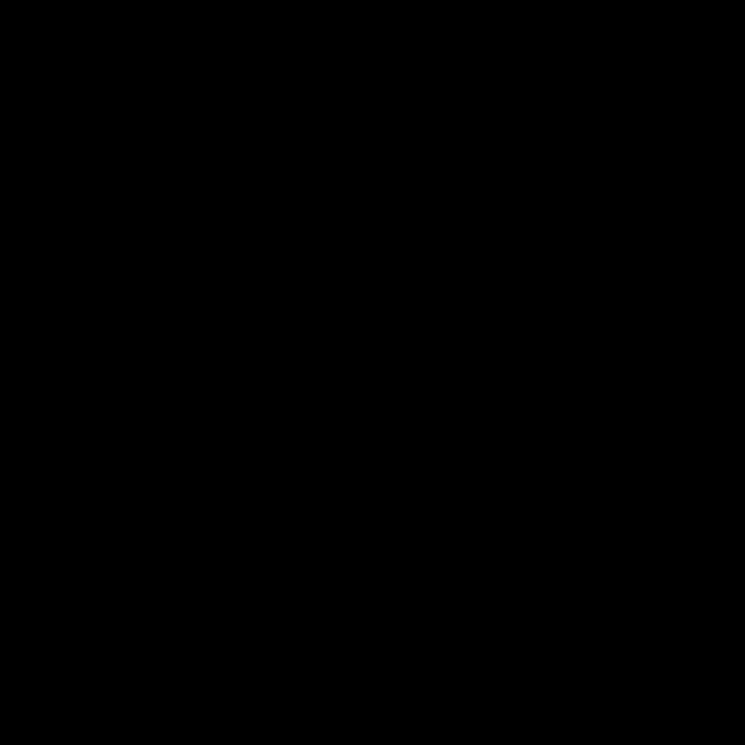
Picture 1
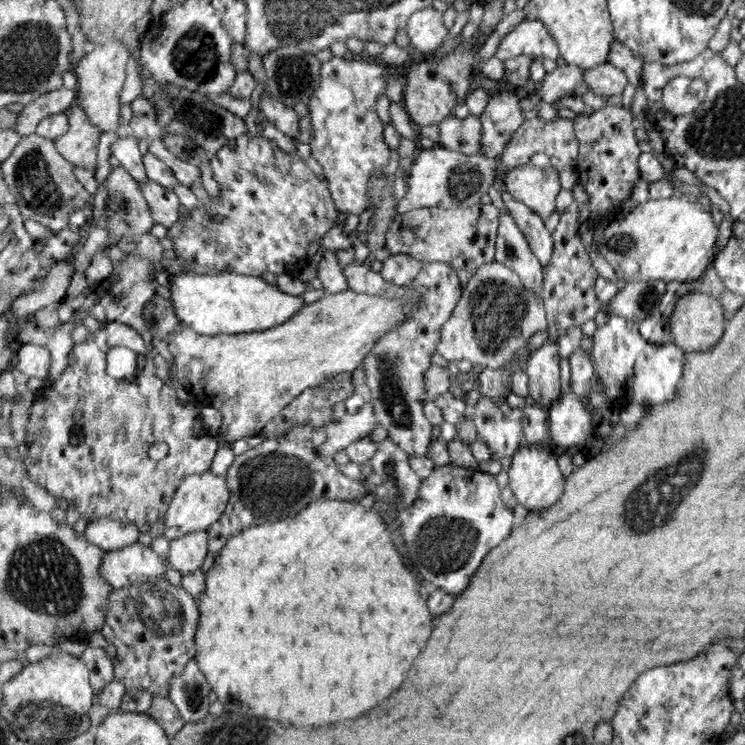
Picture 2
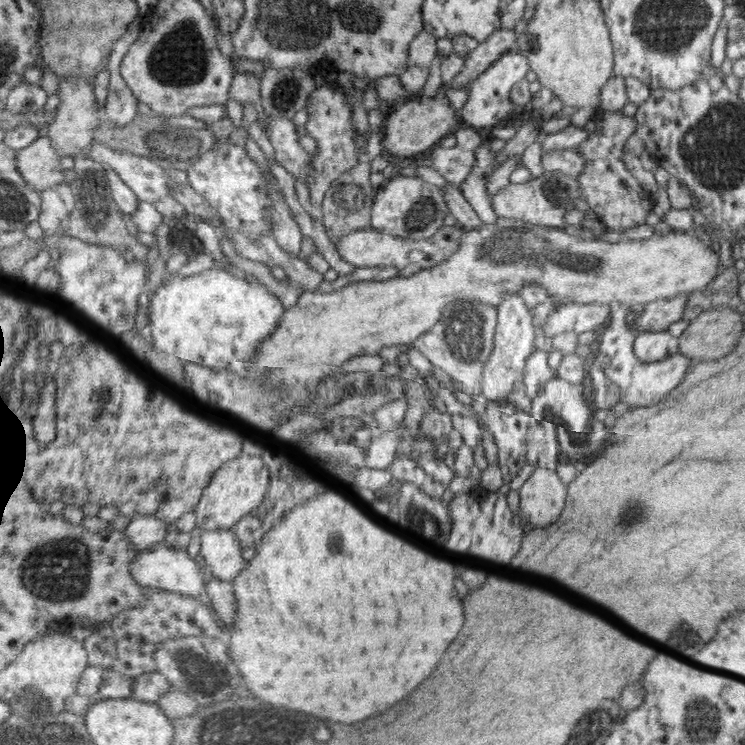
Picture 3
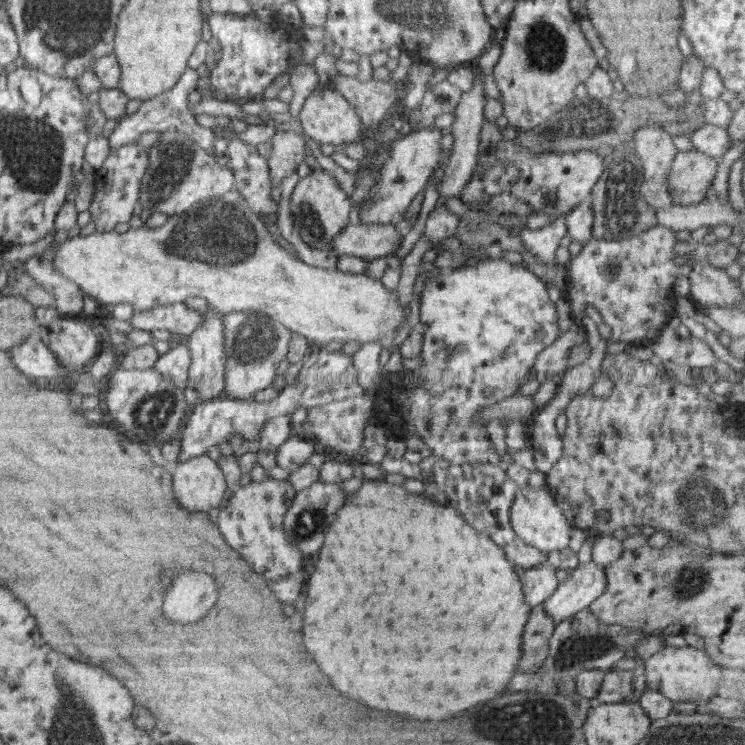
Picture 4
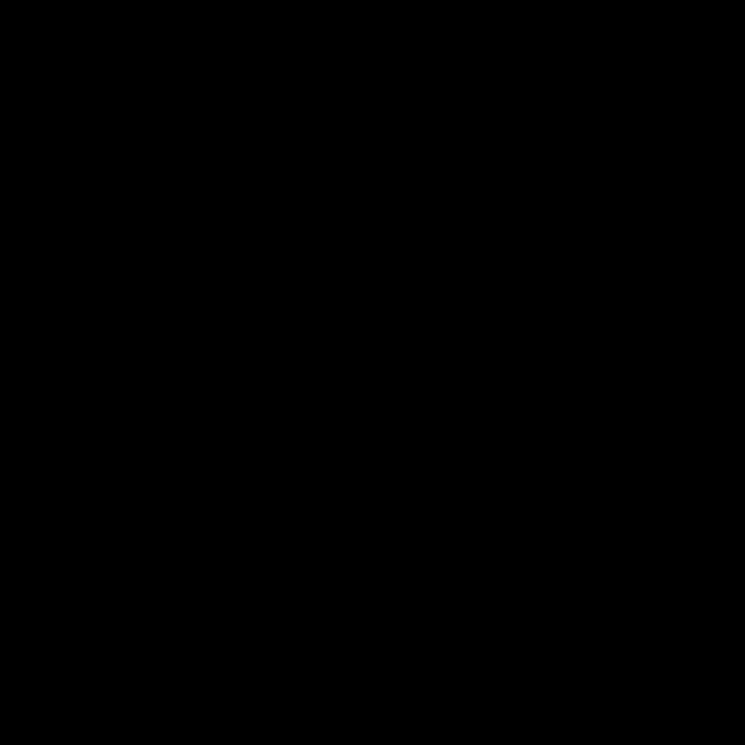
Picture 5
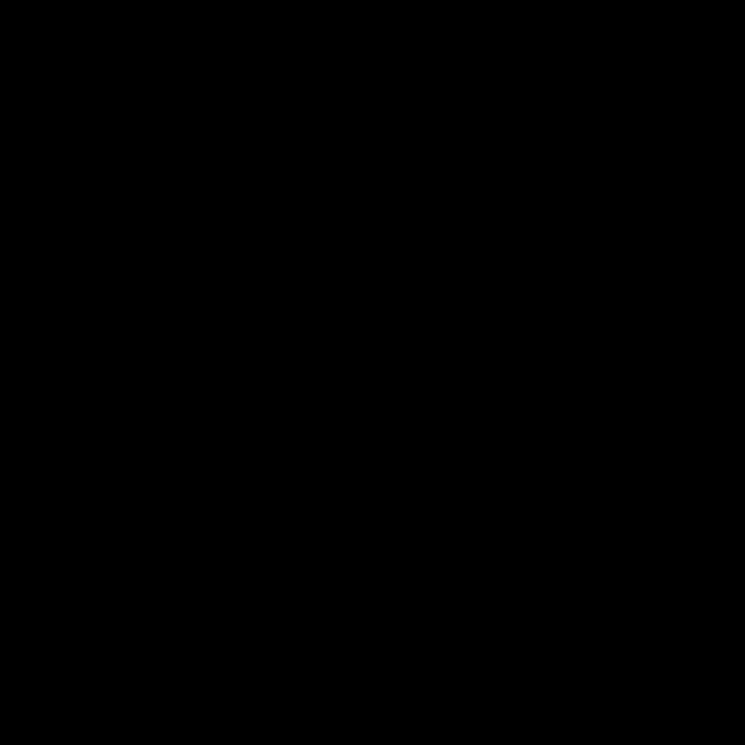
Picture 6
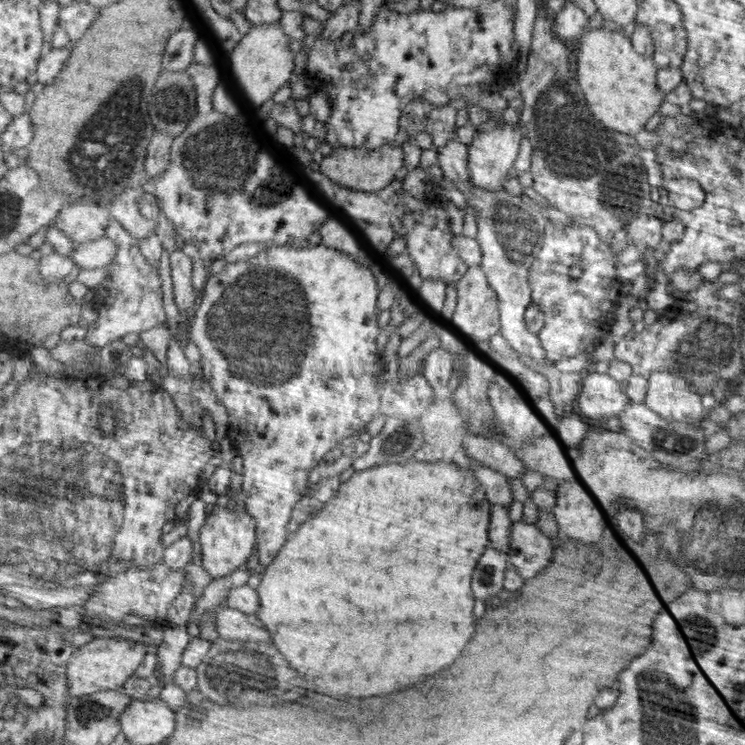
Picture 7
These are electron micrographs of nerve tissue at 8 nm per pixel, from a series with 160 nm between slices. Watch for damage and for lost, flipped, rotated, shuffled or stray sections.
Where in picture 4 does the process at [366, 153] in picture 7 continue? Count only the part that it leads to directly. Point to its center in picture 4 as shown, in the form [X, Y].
[326, 117]

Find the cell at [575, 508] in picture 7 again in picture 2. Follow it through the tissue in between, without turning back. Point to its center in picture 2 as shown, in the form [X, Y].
[535, 476]

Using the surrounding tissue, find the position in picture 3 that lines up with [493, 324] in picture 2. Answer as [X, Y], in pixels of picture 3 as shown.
[463, 330]

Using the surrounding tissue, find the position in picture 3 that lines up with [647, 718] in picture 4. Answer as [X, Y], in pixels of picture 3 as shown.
[92, 715]

